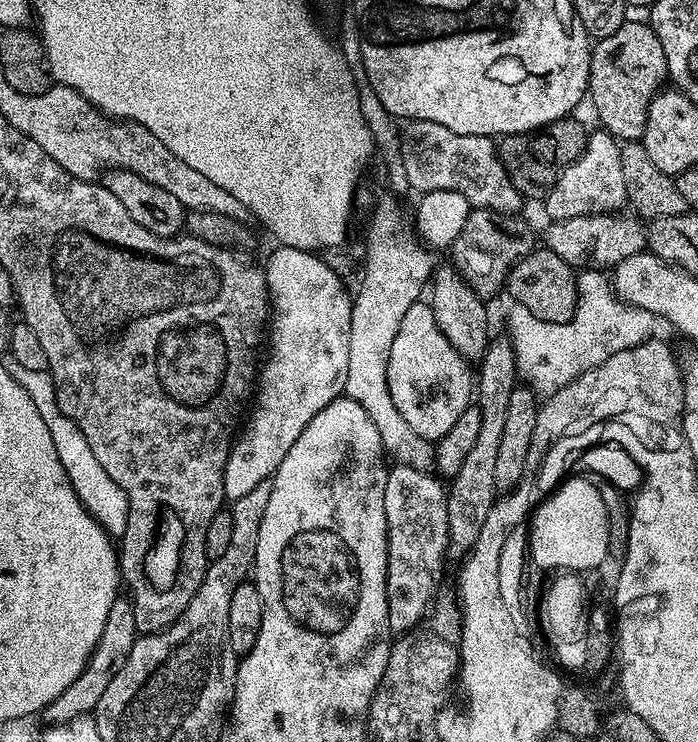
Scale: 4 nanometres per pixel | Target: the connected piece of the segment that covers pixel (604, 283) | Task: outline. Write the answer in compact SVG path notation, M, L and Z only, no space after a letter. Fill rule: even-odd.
M584 270L576 281L576 309L571 318L564 324L555 324L539 320L532 316L526 306L518 303L511 305L508 312L508 332L512 349L516 355L516 370L519 379L537 394L551 394L562 386L569 384L575 376L581 376L586 370L602 366L606 358L614 358L614 354L622 354L622 350L630 350L639 344L653 339L657 335L658 318L650 314L650 310L634 308L624 301L616 299L609 277L600 270Z

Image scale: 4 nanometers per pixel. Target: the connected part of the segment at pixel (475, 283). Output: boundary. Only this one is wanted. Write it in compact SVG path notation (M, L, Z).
M472 208L466 218L466 226L462 226L462 234L458 234L458 238L451 246L451 263L459 270L460 277L468 283L470 290L474 290L474 294L478 294L481 298L496 296L499 292L503 293L508 282L508 272L510 269L523 256L530 254L533 250L532 228L526 221L519 220L520 218L516 214L507 216L489 208Z

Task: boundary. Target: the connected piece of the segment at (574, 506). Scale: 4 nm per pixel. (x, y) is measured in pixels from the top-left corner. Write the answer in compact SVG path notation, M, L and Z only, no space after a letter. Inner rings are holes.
M575 476L565 479L542 503L535 509L530 520L530 542L528 552L533 565L540 570L556 568L562 572L583 572L598 567L608 556L610 548L610 518L612 518L601 496L599 485L586 476Z

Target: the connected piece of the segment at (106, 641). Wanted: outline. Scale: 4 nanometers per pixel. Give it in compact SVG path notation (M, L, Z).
M117 598L114 606L110 606L110 614L106 614L106 626L102 626L102 638L98 640L94 654L88 659L88 664L82 670L82 674L78 674L78 678L70 682L70 686L66 686L66 690L62 690L62 694L58 694L58 698L54 698L54 702L50 702L44 708L43 723L48 726L66 723L79 716L95 713L98 698L102 698L106 686L110 686L114 674L118 674L118 670L126 666L126 658L130 658L130 650L134 646L137 635L131 599Z

